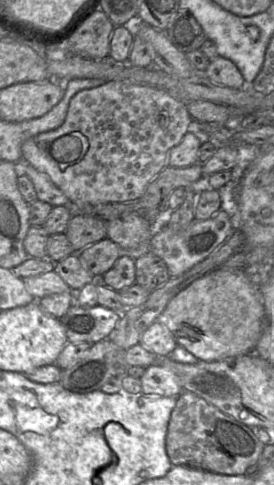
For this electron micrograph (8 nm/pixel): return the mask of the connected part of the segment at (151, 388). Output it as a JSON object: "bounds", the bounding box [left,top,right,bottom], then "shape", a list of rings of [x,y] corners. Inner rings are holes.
{"bounds":[140,364,184,397],"shape":[[[159,364],[147,367],[140,381],[141,392],[146,396],[173,397],[184,391],[178,376]]]}

